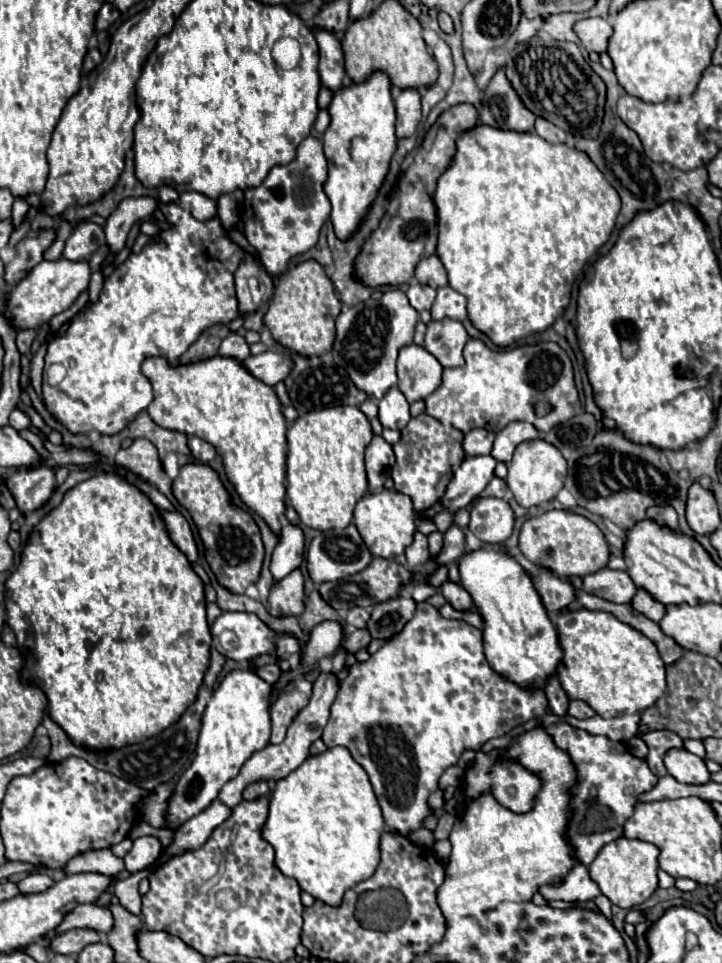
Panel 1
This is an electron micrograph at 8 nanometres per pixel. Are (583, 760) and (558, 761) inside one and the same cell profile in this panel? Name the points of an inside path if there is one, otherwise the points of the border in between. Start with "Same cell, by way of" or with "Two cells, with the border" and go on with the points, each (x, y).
Two cells, with the border (545, 728), (545, 731), (553, 738), (554, 744), (568, 754), (576, 771), (576, 783), (569, 789), (569, 816)

